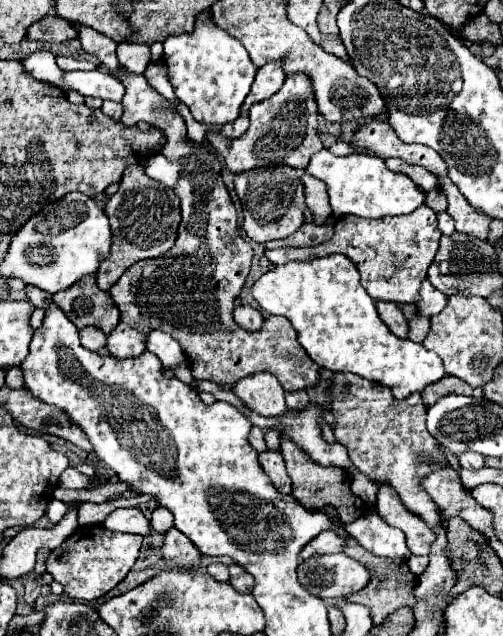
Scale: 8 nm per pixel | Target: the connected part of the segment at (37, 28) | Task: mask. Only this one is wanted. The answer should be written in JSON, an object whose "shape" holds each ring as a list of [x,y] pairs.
{"shape":[[[44,16],[40,22],[32,24],[26,34],[28,40],[42,40],[42,42],[66,42],[76,38],[76,30],[70,22],[64,22],[60,16]]]}

